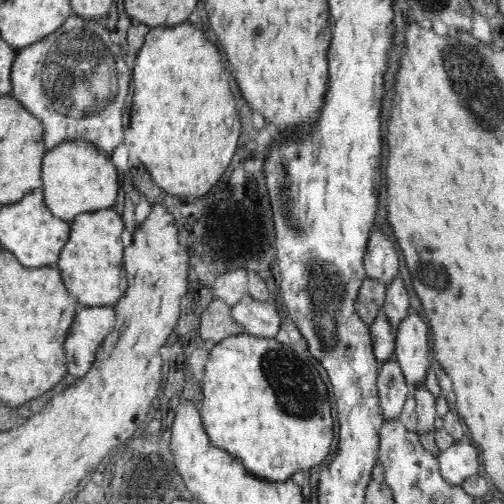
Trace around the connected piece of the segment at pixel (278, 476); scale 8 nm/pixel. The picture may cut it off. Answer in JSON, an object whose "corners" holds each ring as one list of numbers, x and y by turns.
{"corners":[[245,332,232,334,216,343,205,366,204,376,208,378,202,382,201,414,212,445,228,451,251,475,268,481,288,481,300,470,305,472,326,463,336,436,334,416,326,384,308,360,300,360,290,346,276,338,256,337]]}

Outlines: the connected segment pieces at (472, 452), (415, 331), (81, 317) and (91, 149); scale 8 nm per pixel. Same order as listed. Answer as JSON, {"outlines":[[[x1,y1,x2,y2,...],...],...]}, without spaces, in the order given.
{"outlines":[[[454,443,437,457,441,476,452,486,462,485,465,480,480,472,478,450,472,443]],[[408,310,397,328,394,354,411,390,424,383,428,374,430,336,430,325,426,318,422,318,416,310]],[[79,307,66,340,66,367,70,374,85,376,96,360,97,349,115,324,113,307]],[[87,141,60,142,60,145,54,146,52,150,46,150,42,158,42,189,46,206,55,217,67,223,80,214,111,208,116,202,118,189,121,186,118,180,121,180,121,174,115,166,112,166,111,158,104,158,104,152]]]}

